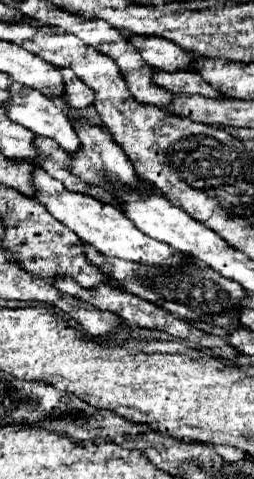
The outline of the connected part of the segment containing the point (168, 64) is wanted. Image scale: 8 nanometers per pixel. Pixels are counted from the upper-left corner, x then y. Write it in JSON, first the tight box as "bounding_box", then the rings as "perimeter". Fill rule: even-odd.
{"bounding_box":[121,32,191,70],"perimeter":[[[121,32],[143,56],[143,60],[157,70],[187,70],[191,68],[191,54],[185,52],[183,48],[175,46],[173,42],[165,38],[155,38],[155,36],[141,36],[141,34],[131,34],[131,32]]]}

